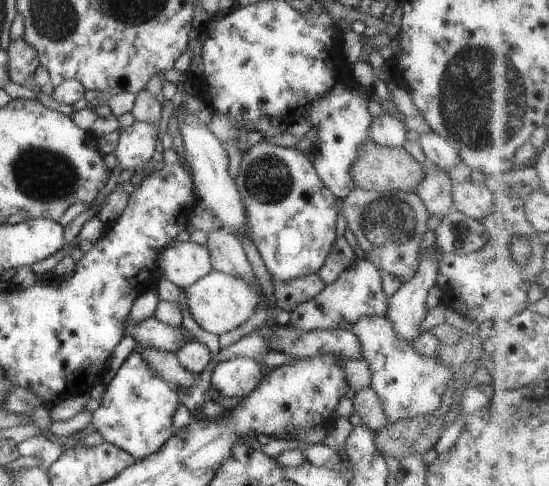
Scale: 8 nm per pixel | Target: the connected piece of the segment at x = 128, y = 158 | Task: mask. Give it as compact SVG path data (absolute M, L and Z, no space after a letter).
M134 120L120 131L114 151L117 165L123 167L127 175L133 174L141 163L151 157L157 143L157 129L158 125L155 127L151 122Z

